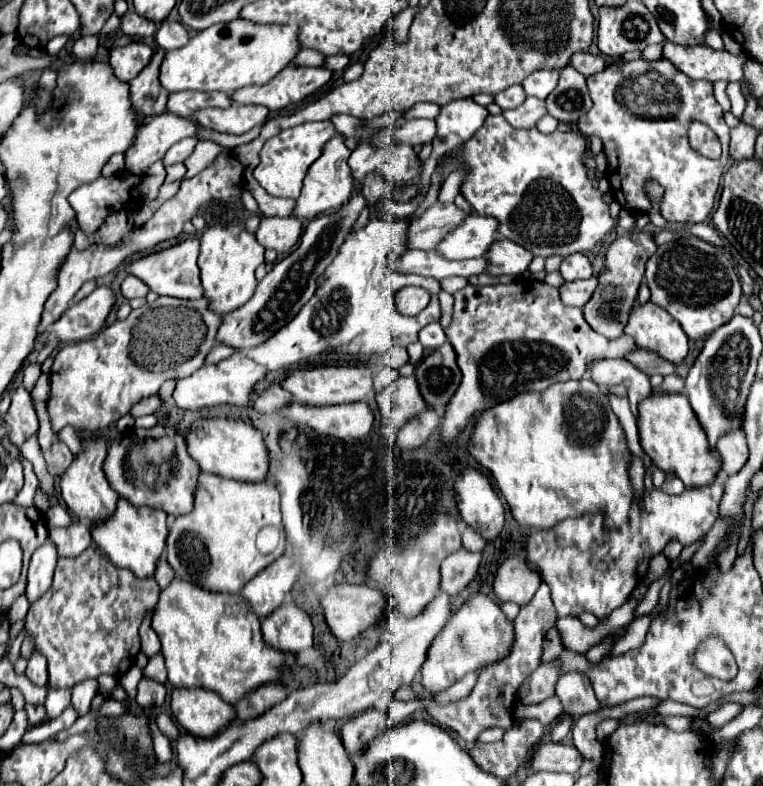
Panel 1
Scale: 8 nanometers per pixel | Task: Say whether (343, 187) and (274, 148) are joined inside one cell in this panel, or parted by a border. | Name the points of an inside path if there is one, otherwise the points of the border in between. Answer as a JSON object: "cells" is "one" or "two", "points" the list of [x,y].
{"cells":"two","points":[[296,200],[301,194],[303,181],[307,176],[309,167],[319,159],[325,143],[339,133]]}

